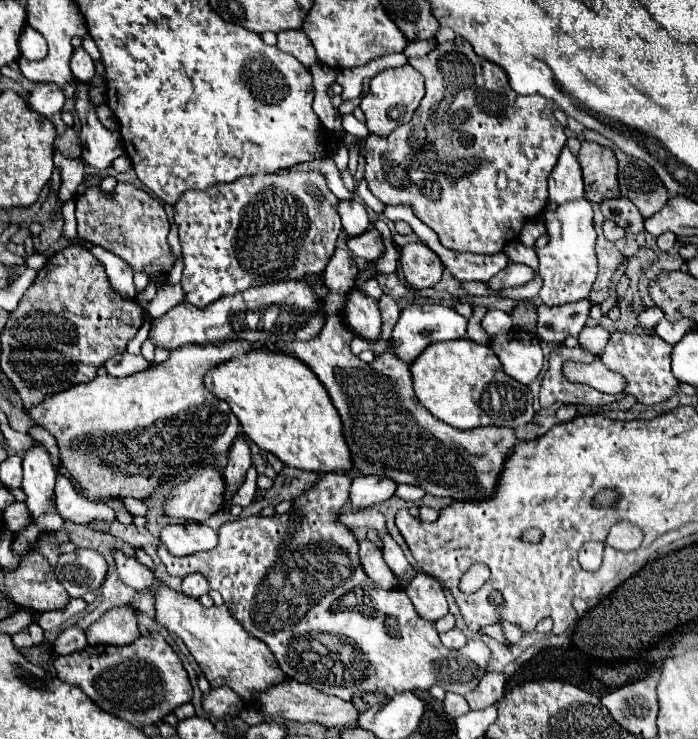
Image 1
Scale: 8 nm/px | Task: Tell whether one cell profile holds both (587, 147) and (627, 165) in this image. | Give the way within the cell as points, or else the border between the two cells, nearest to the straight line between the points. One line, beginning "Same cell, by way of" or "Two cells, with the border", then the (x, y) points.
Two cells, with the border (610, 147), (615, 151), (617, 157), (618, 181), (621, 196)

